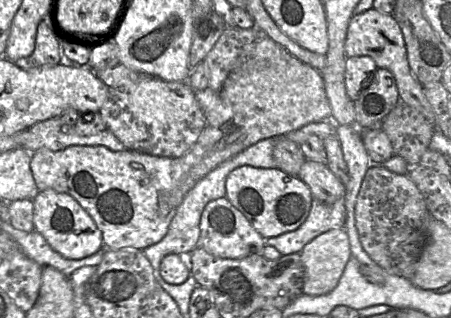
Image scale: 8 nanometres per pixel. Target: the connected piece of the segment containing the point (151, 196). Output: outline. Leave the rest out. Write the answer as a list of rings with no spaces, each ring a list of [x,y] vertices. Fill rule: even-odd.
[[[259,32],[259,36],[256,39],[256,41],[244,49],[244,51],[240,56],[240,65],[230,73],[223,87],[219,91],[219,106],[216,108],[216,110],[210,111],[208,114],[206,114],[206,126],[200,138],[198,139],[196,144],[183,156],[178,158],[168,158],[168,157],[149,155],[129,149],[123,151],[112,151],[104,146],[75,145],[59,151],[52,151],[47,148],[41,148],[35,152],[32,152],[30,167],[34,181],[39,191],[51,189],[58,193],[69,194],[91,216],[96,226],[101,231],[105,249],[144,250],[145,248],[158,243],[160,240],[164,238],[184,198],[196,186],[196,184],[200,180],[202,180],[208,173],[210,173],[216,167],[218,167],[219,165],[233,158],[234,156],[236,156],[249,146],[261,140],[273,137],[286,136],[288,133],[299,130],[302,127],[311,123],[331,122],[331,116],[332,116],[331,105],[326,95],[322,74],[319,71],[312,68],[311,66],[304,64],[297,58],[293,57],[281,45],[277,44],[271,38],[269,38],[264,32]]]

